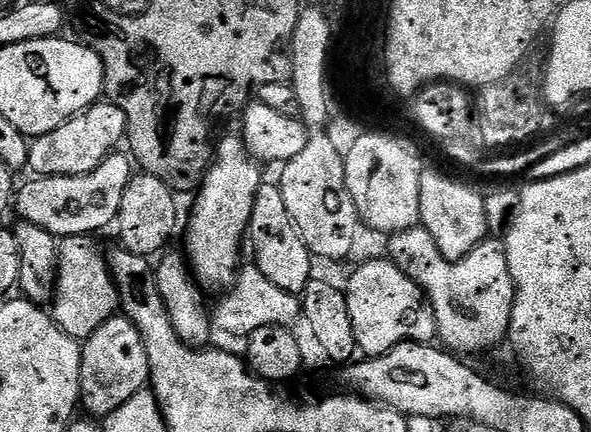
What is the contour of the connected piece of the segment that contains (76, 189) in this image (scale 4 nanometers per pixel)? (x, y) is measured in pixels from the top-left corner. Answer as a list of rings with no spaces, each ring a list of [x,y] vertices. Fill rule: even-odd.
[[[119,150],[107,158],[92,174],[83,176],[39,176],[30,178],[16,192],[16,212],[32,226],[48,230],[54,237],[85,236],[98,232],[118,219],[124,190],[130,185],[132,160],[125,151]]]

